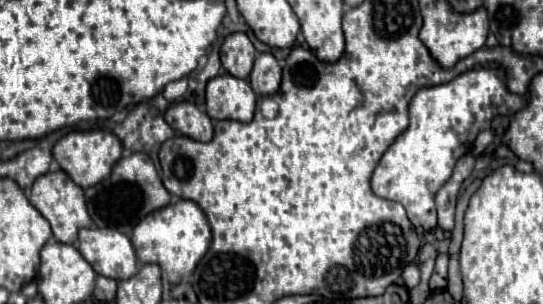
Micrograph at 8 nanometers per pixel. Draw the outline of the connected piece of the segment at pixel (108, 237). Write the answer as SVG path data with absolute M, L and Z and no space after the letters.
M113 228L79 230L79 252L105 278L125 280L137 274L137 256L131 240Z

